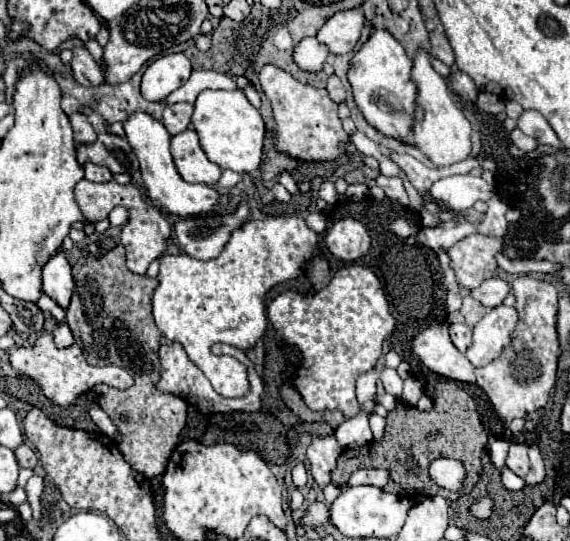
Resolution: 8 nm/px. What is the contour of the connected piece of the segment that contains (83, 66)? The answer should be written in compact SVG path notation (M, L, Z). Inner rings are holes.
M75 46L73 50L73 58L69 62L71 70L73 70L73 78L81 84L81 86L99 86L103 84L103 74L99 64L93 60L93 56L87 52L87 48Z

